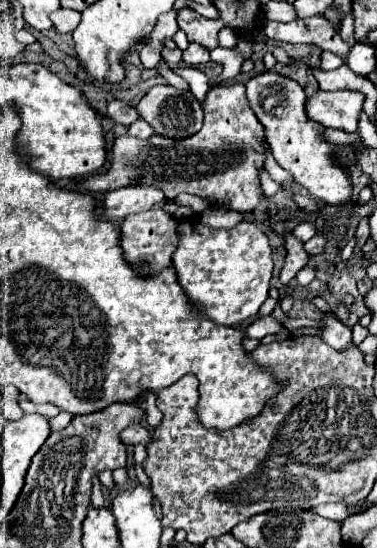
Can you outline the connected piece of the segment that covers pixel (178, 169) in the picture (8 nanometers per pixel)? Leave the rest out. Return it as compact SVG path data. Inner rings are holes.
M233 83L211 87L203 109L203 129L181 141L159 135L153 135L151 139L137 139L131 135L117 137L113 145L111 169L103 175L89 177L89 181L81 183L79 191L105 193L131 183L147 183L159 187L167 199L175 199L179 193L191 193L227 209L253 211L263 201L259 171L263 169L265 149L263 129L247 103L245 85Z

